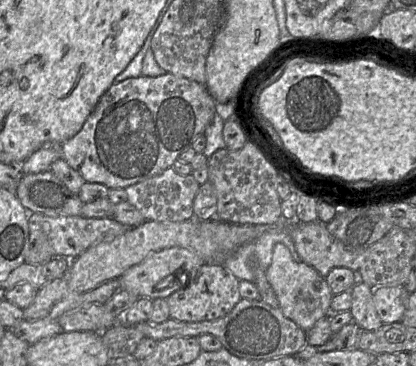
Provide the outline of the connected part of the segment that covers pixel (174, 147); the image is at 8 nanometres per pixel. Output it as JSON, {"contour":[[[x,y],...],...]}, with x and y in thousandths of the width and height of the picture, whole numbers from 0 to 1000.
{"contour":[[[409,199],[382,210],[305,213],[274,227],[240,268],[197,352],[144,396],[147,434],[190,470],[207,497],[298,516],[413,456],[428,426],[462,404],[469,380],[490,366],[519,306],[522,281],[498,238],[471,221]]]}

